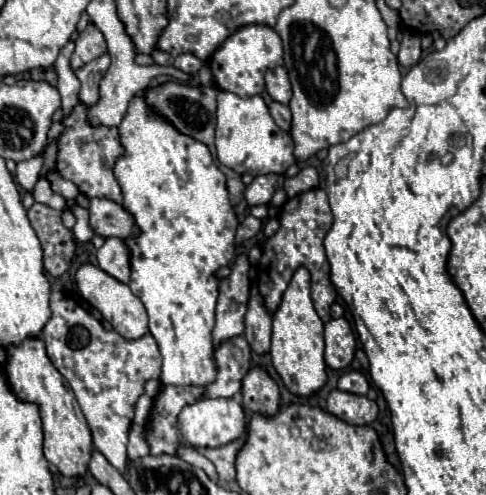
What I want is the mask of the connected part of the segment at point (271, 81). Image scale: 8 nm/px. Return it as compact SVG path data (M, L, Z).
M277 66L273 70L267 70L265 74L265 82L267 82L267 92L273 100L281 102L281 104L289 104L291 100L291 84L287 78L287 72L283 66Z

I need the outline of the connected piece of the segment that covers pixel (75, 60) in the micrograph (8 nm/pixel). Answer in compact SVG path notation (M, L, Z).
M89 24L77 38L77 48L71 56L71 68L75 70L75 68L91 62L93 58L101 56L105 50L107 50L107 46L105 46L105 40L101 40L101 32L93 24Z

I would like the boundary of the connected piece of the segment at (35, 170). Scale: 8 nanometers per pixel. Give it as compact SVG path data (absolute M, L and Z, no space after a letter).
M35 156L31 160L25 160L25 162L19 162L17 164L17 172L15 172L15 180L27 190L31 192L35 182L39 180L41 176L41 168L43 168L43 156Z

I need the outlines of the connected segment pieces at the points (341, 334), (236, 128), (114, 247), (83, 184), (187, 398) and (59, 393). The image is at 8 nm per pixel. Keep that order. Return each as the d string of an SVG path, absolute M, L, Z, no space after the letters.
M345 318L325 324L325 362L333 370L345 370L355 354L355 334Z
M217 92L217 130L215 130L217 158L237 174L285 174L287 166L295 162L293 138L279 130L273 122L267 104L261 96L239 98L231 92Z
M107 238L97 250L99 268L123 284L129 284L129 250L121 238Z
M77 104L71 112L71 116L65 118L65 130L59 138L59 154L57 154L57 172L75 182L79 190L93 198L111 198L121 204L121 190L119 184L111 172L115 160L123 154L121 142L119 142L119 132L117 128L91 128L87 124L87 106Z
M161 386L153 398L153 408L145 424L145 438L151 454L173 454L183 448L183 440L177 428L179 412L199 402L205 394L205 386Z
M27 338L21 346L9 348L9 358L5 364L7 380L11 390L25 402L35 402L41 412L43 420L43 452L45 458L59 468L63 476L75 476L83 478L89 472L89 458L93 454L93 436L85 422L83 412L79 410L79 404L75 400L75 394L69 386L69 382L57 372L57 368L51 364L45 344L41 338Z

